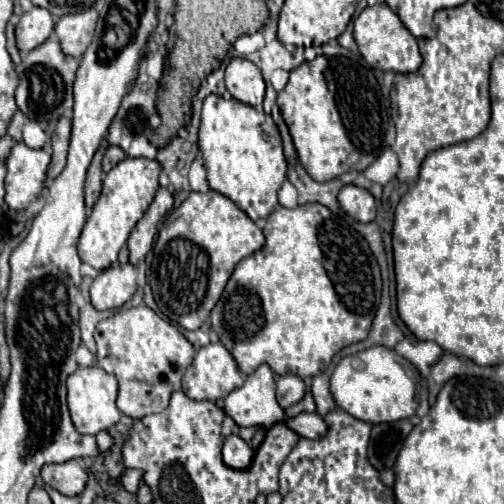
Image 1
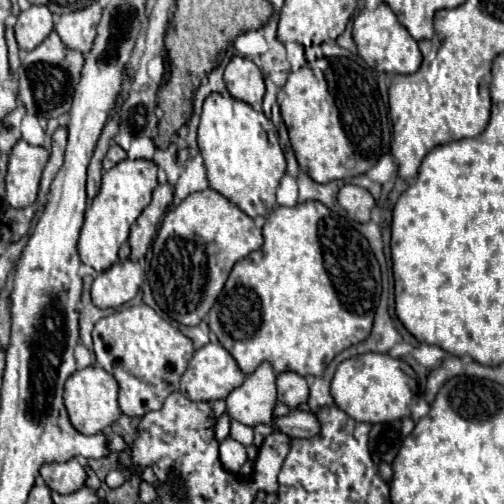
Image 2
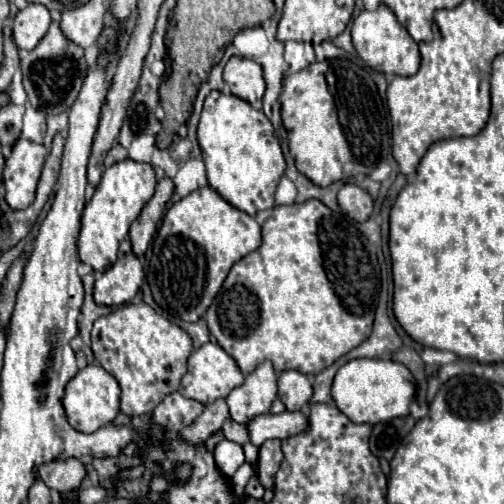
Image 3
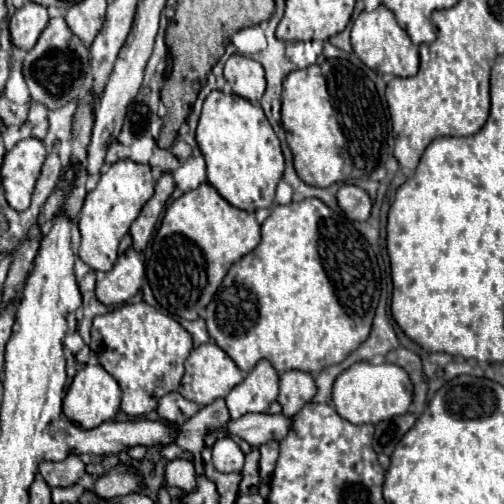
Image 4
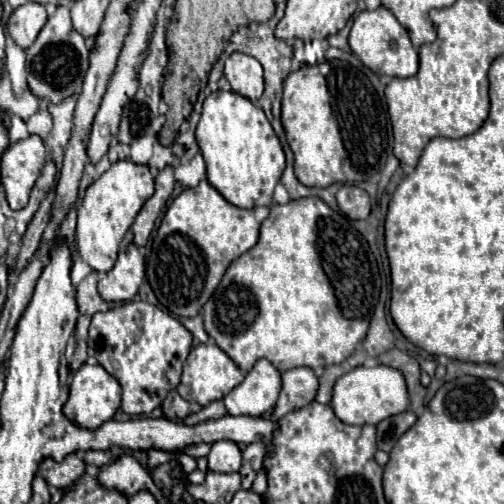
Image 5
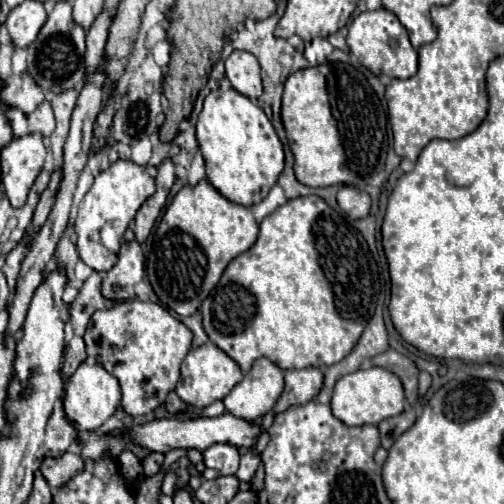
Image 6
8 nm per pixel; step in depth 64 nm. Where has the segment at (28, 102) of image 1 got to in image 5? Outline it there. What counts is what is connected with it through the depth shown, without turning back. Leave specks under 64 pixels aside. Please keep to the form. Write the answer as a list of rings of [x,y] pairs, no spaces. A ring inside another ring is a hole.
[[[58,6],[56,12],[48,18],[44,28],[40,30],[36,42],[26,50],[26,72],[28,72],[28,86],[36,96],[58,104],[60,100],[80,92],[80,84],[88,70],[88,48],[86,40],[80,32],[74,30],[70,20],[70,10],[66,6]]]

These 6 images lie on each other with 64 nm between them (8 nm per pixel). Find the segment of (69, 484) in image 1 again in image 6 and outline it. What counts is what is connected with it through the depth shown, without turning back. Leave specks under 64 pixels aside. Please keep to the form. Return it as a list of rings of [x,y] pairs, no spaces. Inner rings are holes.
[[[64,452],[60,458],[44,458],[40,472],[48,480],[50,486],[62,486],[72,476],[84,470],[84,462],[76,452]]]

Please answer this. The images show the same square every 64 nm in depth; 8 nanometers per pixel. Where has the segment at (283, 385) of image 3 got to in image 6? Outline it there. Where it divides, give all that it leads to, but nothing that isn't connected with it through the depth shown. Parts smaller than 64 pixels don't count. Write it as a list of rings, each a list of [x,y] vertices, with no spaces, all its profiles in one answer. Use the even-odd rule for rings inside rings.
[[[304,368],[304,370],[284,370],[284,392],[276,404],[276,408],[260,420],[260,430],[266,432],[276,414],[288,410],[296,404],[306,404],[318,396],[324,386],[324,374],[318,368]]]

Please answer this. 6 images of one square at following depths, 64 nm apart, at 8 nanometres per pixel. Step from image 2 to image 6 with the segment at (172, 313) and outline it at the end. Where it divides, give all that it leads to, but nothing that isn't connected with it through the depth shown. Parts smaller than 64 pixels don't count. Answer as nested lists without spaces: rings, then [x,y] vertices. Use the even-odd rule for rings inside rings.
[[[200,180],[196,186],[182,186],[180,192],[172,198],[170,206],[166,208],[152,238],[150,252],[146,256],[146,272],[156,296],[166,308],[174,310],[180,316],[194,314],[200,308],[202,300],[218,284],[228,262],[238,254],[246,252],[256,242],[256,238],[258,238],[258,222],[254,220],[252,212],[246,206],[234,204],[228,198],[224,198],[208,180]]]

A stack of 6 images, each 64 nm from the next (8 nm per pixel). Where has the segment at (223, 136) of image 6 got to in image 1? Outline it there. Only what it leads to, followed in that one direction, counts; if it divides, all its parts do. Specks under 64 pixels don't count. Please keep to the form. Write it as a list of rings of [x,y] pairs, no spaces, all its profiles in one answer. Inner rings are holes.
[[[210,94],[203,102],[198,134],[198,146],[208,170],[208,184],[212,190],[228,196],[240,210],[252,220],[266,218],[278,206],[278,190],[286,178],[286,158],[282,152],[282,140],[271,115],[242,104],[234,98],[224,100],[222,96]]]

